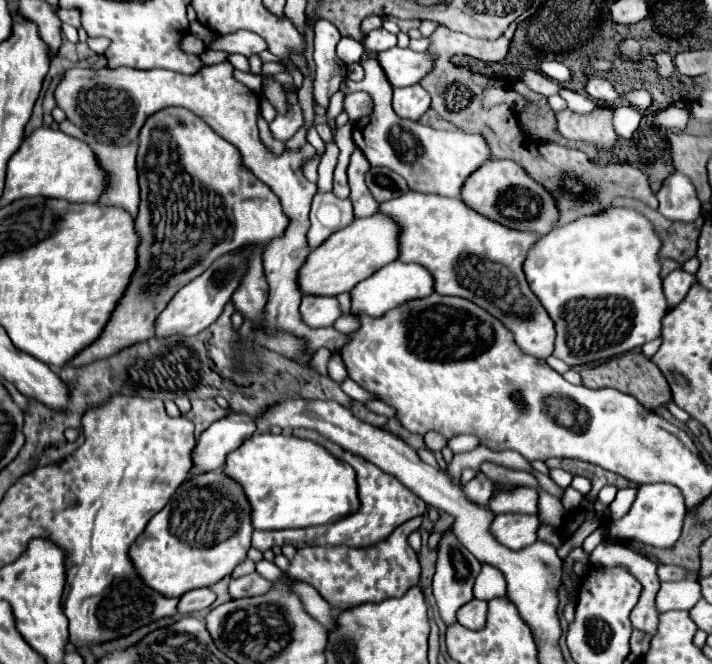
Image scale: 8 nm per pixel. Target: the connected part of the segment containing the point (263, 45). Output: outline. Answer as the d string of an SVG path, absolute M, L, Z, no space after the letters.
M236 31L224 37L218 37L212 43L212 49L222 49L228 53L240 53L244 57L250 57L252 53L262 53L264 49L268 49L268 43L250 31Z

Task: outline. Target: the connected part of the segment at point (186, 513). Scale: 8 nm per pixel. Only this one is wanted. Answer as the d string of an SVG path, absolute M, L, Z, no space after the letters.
M222 469L208 471L202 475L194 475L184 481L172 495L172 499L164 505L164 509L146 525L146 531L134 541L130 547L130 559L144 583L154 591L160 591L168 597L180 597L186 591L198 587L212 587L226 575L234 571L234 567L246 559L250 549L252 535L252 507L250 501L234 479L230 479Z

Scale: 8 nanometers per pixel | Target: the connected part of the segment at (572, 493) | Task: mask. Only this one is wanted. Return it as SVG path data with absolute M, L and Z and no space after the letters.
M569 486L565 489L561 502L567 511L572 511L580 506L582 498L581 493Z

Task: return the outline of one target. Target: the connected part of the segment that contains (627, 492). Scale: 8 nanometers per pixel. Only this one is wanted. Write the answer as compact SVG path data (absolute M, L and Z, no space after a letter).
M634 487L620 489L618 495L616 495L616 499L614 499L612 505L610 505L612 519L620 519L620 517L624 517L624 515L630 511L634 499L636 499L636 489L634 489Z

